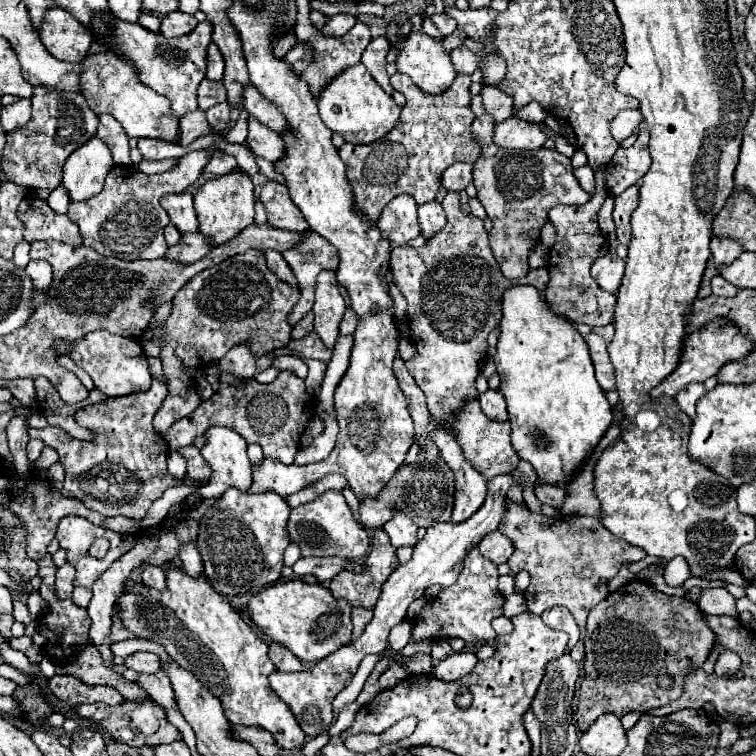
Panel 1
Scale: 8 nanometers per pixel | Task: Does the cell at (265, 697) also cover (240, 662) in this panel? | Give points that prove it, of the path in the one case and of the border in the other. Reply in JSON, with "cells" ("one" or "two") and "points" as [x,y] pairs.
{"cells":"one","points":[[258,695]]}

